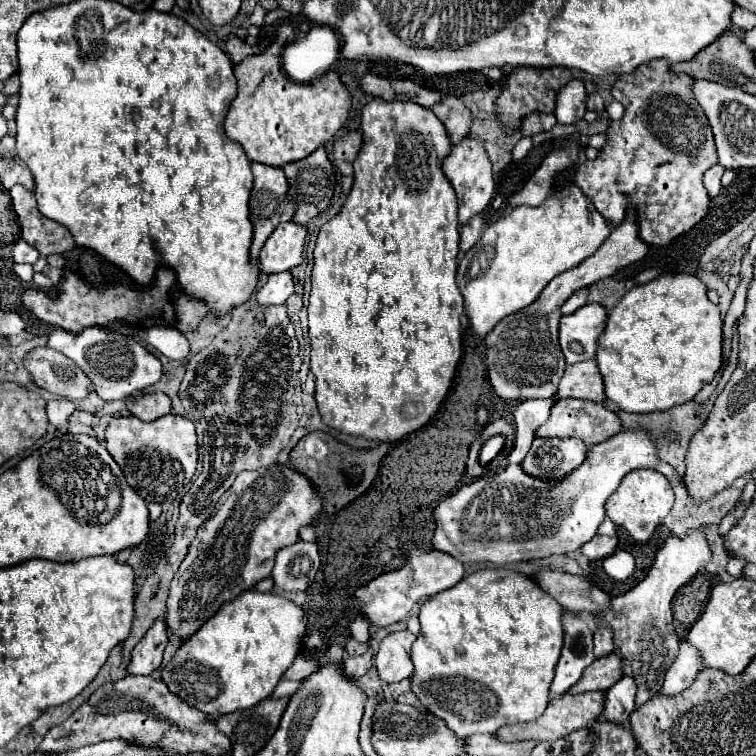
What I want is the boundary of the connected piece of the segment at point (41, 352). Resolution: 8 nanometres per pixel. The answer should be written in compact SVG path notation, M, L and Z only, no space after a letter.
M42 345L34 351L26 353L24 367L32 375L32 381L64 399L84 399L90 393L90 379L84 375L84 371L70 361L66 355Z

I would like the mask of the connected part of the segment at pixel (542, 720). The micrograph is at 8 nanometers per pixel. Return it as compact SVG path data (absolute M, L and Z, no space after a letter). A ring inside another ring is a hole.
M592 691L592 693L580 693L580 695L568 695L560 697L548 703L546 711L542 717L538 717L534 723L518 723L518 727L500 727L494 737L504 743L512 741L556 741L576 729L586 729L590 723L594 723L604 711L604 691Z

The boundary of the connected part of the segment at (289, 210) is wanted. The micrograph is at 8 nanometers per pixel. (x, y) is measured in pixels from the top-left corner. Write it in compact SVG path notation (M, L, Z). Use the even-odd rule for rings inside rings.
M252 163L252 173L254 189L250 195L250 221L254 223L254 241L250 257L256 261L270 231L280 223L290 221L296 209L288 197L288 181L282 169Z

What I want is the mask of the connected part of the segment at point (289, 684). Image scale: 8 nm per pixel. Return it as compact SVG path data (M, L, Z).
M280 679L280 683L276 685L276 691L272 693L274 697L278 695L278 697L286 697L286 695L292 695L292 693L296 693L298 689L300 689L300 685L302 685L302 681L290 681L290 679Z

